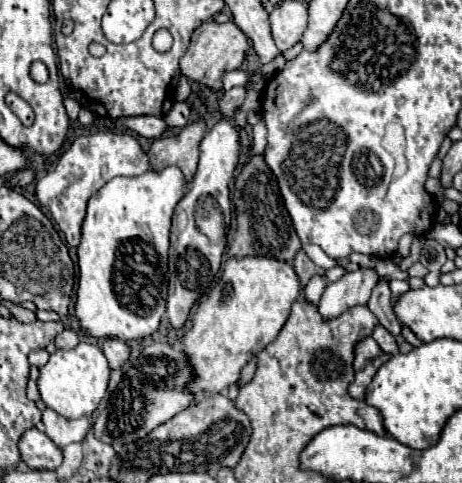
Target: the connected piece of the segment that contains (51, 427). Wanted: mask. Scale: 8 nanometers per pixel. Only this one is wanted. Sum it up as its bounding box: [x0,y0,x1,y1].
[43,408,89,448]

